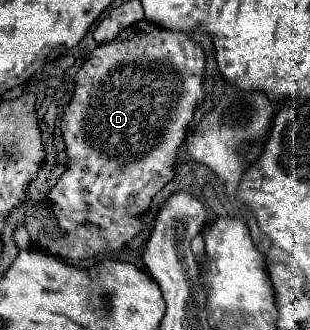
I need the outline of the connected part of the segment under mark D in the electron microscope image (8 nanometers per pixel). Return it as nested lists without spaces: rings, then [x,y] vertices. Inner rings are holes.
[[[138,21],[104,47],[120,49],[116,49],[114,59],[104,51],[82,65],[76,73],[74,95],[62,115],[68,173],[64,173],[50,191],[50,199],[56,203],[56,217],[66,235],[40,237],[44,251],[58,255],[60,259],[86,259],[98,251],[94,245],[104,245],[104,253],[118,251],[140,231],[138,217],[148,211],[152,197],[172,179],[176,153],[184,141],[188,123],[192,121],[194,107],[204,99],[204,51],[188,35],[158,27],[150,21]]]

